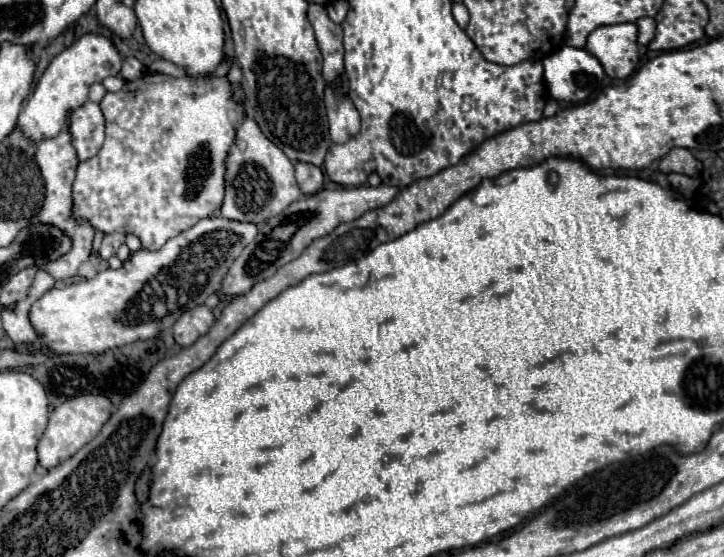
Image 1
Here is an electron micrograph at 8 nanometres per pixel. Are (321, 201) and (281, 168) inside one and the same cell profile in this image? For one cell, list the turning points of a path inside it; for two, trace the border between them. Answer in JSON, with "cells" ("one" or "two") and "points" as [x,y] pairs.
{"cells":"two","points":[[258,226],[271,220],[274,216],[280,215],[292,202],[297,202],[304,196]]}

